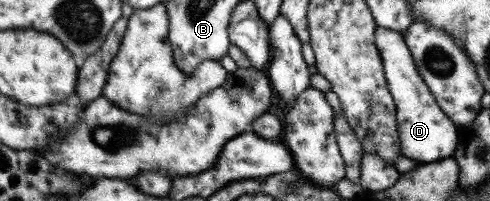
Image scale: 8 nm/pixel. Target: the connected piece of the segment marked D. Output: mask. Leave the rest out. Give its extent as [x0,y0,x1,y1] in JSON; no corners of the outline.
[373,25,458,163]

